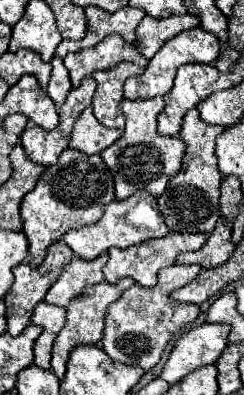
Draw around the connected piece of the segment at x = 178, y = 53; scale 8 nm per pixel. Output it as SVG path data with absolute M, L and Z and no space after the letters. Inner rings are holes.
M195 27L195 29L189 29L189 31L183 31L179 35L175 35L173 39L169 39L157 53L155 57L149 61L147 69L143 75L137 75L137 77L131 77L123 91L125 91L125 99L129 101L137 101L137 99L151 99L151 97L165 97L171 89L173 89L173 79L175 79L175 71L185 65L185 63L205 63L205 65L211 65L215 63L215 59L219 57L221 53L221 45L219 45L219 39L207 31L203 31L201 27Z

